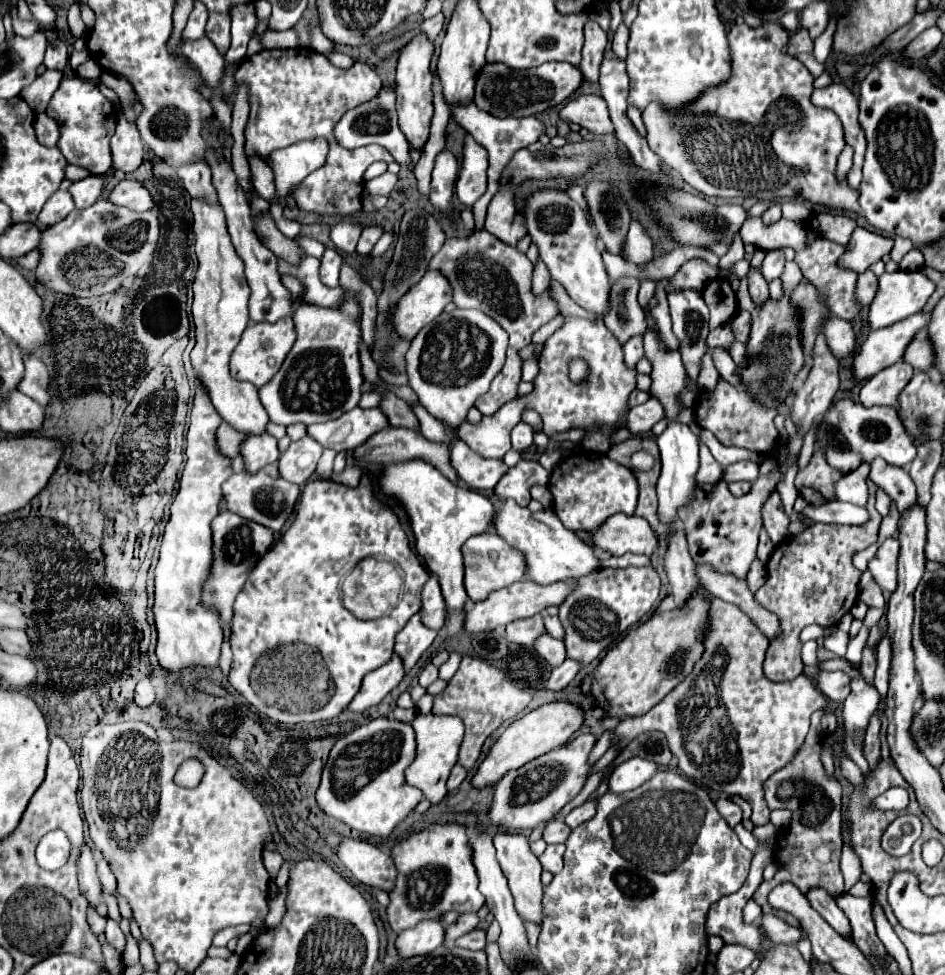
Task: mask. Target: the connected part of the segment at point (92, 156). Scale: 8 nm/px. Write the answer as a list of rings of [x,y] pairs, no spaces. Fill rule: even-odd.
[[[64,77],[60,87],[54,91],[46,113],[54,121],[58,121],[58,149],[66,155],[68,163],[84,167],[92,175],[104,175],[110,169],[110,139],[118,123],[118,113],[114,111],[114,105],[98,91],[94,81],[80,77]]]

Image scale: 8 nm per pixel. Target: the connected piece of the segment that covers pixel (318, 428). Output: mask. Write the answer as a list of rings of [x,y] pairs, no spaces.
[[[354,407],[336,419],[308,425],[308,435],[316,439],[316,443],[320,443],[324,449],[350,453],[368,437],[382,431],[386,425],[388,419],[380,409]]]

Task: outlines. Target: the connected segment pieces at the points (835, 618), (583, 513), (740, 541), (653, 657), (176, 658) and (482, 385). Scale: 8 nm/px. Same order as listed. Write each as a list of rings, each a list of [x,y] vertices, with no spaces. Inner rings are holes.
[[[868,481],[870,485],[870,499],[866,509],[870,511],[870,521],[866,525],[860,527],[850,527],[850,525],[824,525],[824,523],[814,523],[810,525],[806,531],[802,531],[800,535],[788,537],[782,543],[776,545],[766,569],[766,583],[756,591],[754,599],[758,605],[762,605],[764,609],[768,609],[770,613],[774,613],[780,619],[780,637],[770,641],[770,647],[766,651],[766,659],[764,659],[764,675],[772,681],[788,681],[798,677],[804,671],[804,663],[800,659],[800,649],[802,649],[802,641],[800,641],[800,631],[806,625],[822,625],[822,627],[834,627],[838,625],[838,621],[842,619],[842,615],[846,615],[852,605],[858,601],[858,593],[860,593],[860,577],[862,573],[852,565],[852,555],[856,551],[866,549],[870,543],[878,541],[878,529],[880,529],[880,521],[882,515],[874,509],[874,491],[876,485],[872,481]]]
[[[570,455],[556,465],[548,489],[554,495],[554,513],[570,531],[596,531],[616,513],[632,515],[638,499],[638,483],[630,469],[612,463],[606,455]]]
[[[782,467],[774,475],[758,477],[752,483],[750,493],[742,497],[734,497],[724,481],[708,483],[704,487],[696,485],[690,501],[682,505],[676,515],[686,531],[692,559],[696,563],[712,563],[714,569],[734,573],[736,577],[744,579],[752,561],[756,559],[758,533],[762,529],[762,517],[760,517],[762,503],[776,489],[780,479],[782,479]]]
[[[694,591],[690,599],[672,611],[652,615],[646,623],[632,629],[616,649],[610,649],[598,665],[592,681],[596,695],[602,685],[606,697],[606,711],[614,717],[642,715],[660,703],[678,683],[682,683],[700,661],[704,653],[704,633],[708,627],[710,597],[704,591]]]
[[[200,387],[194,397],[188,445],[186,445],[186,467],[180,479],[178,495],[172,503],[172,515],[164,529],[160,559],[154,569],[154,623],[158,631],[156,657],[162,669],[182,675],[188,667],[216,667],[222,645],[222,625],[214,611],[202,607],[200,585],[208,577],[212,561],[212,531],[210,521],[218,515],[218,503],[222,499],[222,483],[232,475],[230,459],[224,459],[216,451],[216,427],[220,415],[212,411],[208,395]]]
[[[454,309],[452,313],[442,313],[420,329],[410,343],[406,353],[408,385],[430,415],[458,429],[466,421],[476,399],[488,391],[490,381],[504,365],[506,347],[508,333],[482,311]]]

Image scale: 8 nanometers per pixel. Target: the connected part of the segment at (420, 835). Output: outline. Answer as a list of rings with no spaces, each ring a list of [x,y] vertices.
[[[432,823],[422,831],[410,833],[406,839],[392,847],[392,859],[398,869],[396,885],[390,891],[390,905],[386,909],[392,931],[400,933],[404,929],[416,927],[424,919],[440,919],[448,911],[476,913],[484,905],[484,895],[478,891],[476,869],[472,867],[472,853],[468,851],[466,827],[462,827],[460,823]]]

